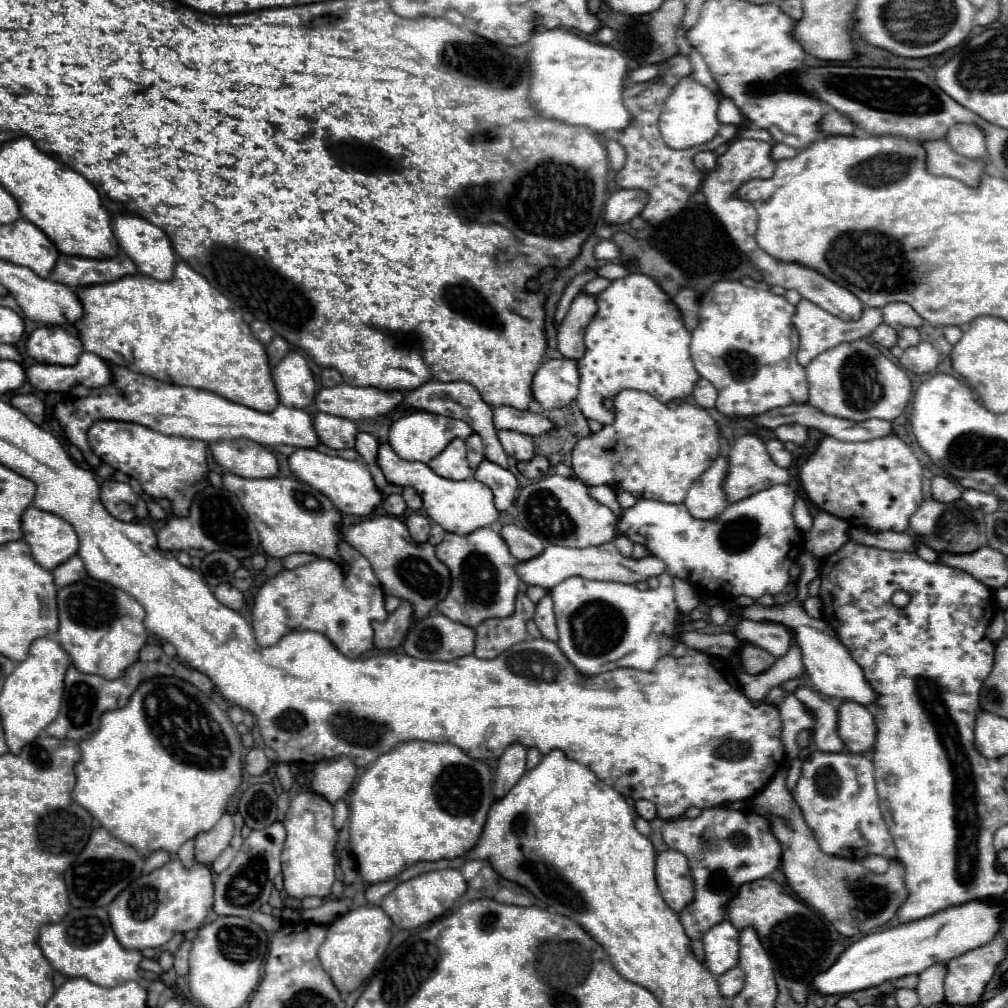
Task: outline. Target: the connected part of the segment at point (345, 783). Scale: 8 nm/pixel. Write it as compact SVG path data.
M345 756L335 760L321 760L313 768L311 788L323 798L327 798L331 804L335 804L349 792L355 774L357 774L355 764Z

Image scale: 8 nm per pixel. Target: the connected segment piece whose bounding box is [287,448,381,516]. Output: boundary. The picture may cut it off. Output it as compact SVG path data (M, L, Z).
M297 448L289 456L289 468L291 472L305 484L313 486L321 494L325 494L343 514L351 516L369 516L377 504L381 504L381 492L377 490L367 466L361 460L345 460L339 456L329 456L319 450L307 450Z

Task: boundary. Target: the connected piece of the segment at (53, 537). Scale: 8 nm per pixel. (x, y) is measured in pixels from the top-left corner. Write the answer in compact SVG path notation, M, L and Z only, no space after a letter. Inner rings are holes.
M35 506L23 512L23 540L29 544L33 560L49 572L75 556L79 548L79 538L69 522Z

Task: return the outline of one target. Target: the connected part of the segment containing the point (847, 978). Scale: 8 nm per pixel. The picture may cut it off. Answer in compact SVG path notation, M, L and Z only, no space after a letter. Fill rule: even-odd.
M967 902L965 906L951 906L917 922L899 924L881 932L867 934L847 946L835 964L813 978L813 990L823 996L851 994L883 982L893 982L901 976L919 974L933 964L943 964L958 956L991 942L1001 930L1001 906L997 902Z

